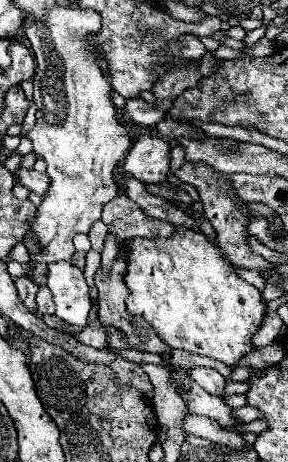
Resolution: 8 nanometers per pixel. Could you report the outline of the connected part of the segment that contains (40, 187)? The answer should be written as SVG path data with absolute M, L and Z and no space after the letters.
M17 170L17 180L19 184L27 186L31 192L39 194L39 196L45 196L47 194L47 188L51 186L51 178L45 174L45 172L31 172L31 170Z

